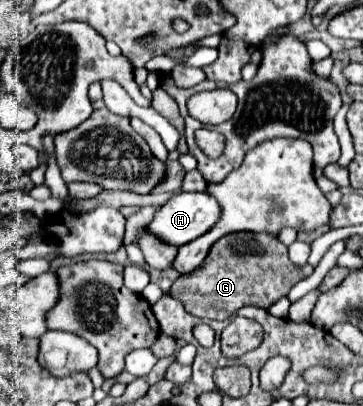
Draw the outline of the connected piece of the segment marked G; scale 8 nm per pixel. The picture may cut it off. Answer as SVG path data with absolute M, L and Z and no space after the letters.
M232 233L212 245L198 269L180 275L172 283L170 295L176 297L190 315L224 321L246 305L270 307L280 297L288 295L292 285L312 275L312 271L314 267L310 265L294 265L288 259L288 247L282 245L278 237L266 233Z

